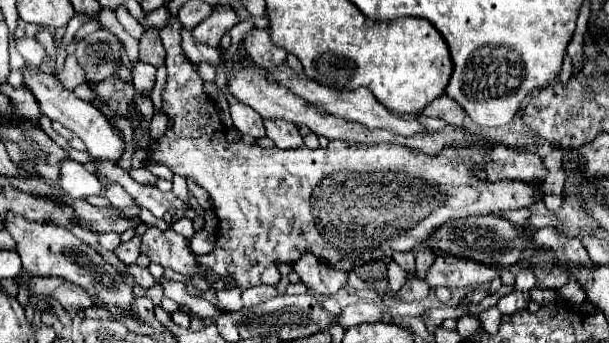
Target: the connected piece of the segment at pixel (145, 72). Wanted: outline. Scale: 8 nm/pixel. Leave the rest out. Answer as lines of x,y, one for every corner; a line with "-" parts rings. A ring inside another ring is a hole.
134,62
132,66
134,66
132,82
134,82
136,90
152,90
154,80
156,80
156,68
150,64
144,64
144,62

